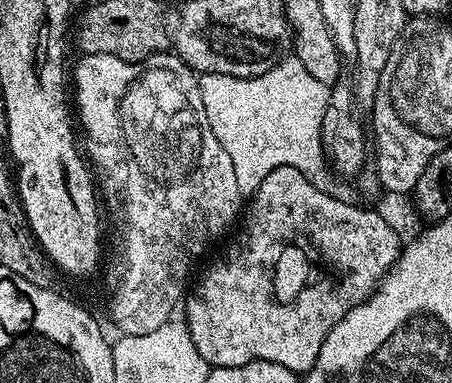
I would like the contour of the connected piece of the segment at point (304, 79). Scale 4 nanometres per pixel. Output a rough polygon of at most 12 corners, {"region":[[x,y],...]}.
{"region":[[296,56],[201,73],[241,194],[278,167],[320,179],[329,86]]}

